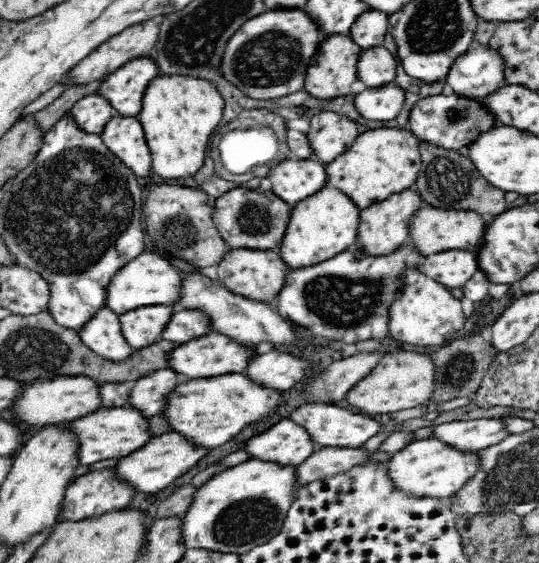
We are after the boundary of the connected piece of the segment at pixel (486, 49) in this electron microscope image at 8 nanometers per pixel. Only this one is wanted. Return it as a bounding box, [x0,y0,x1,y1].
[446,44,507,100]

